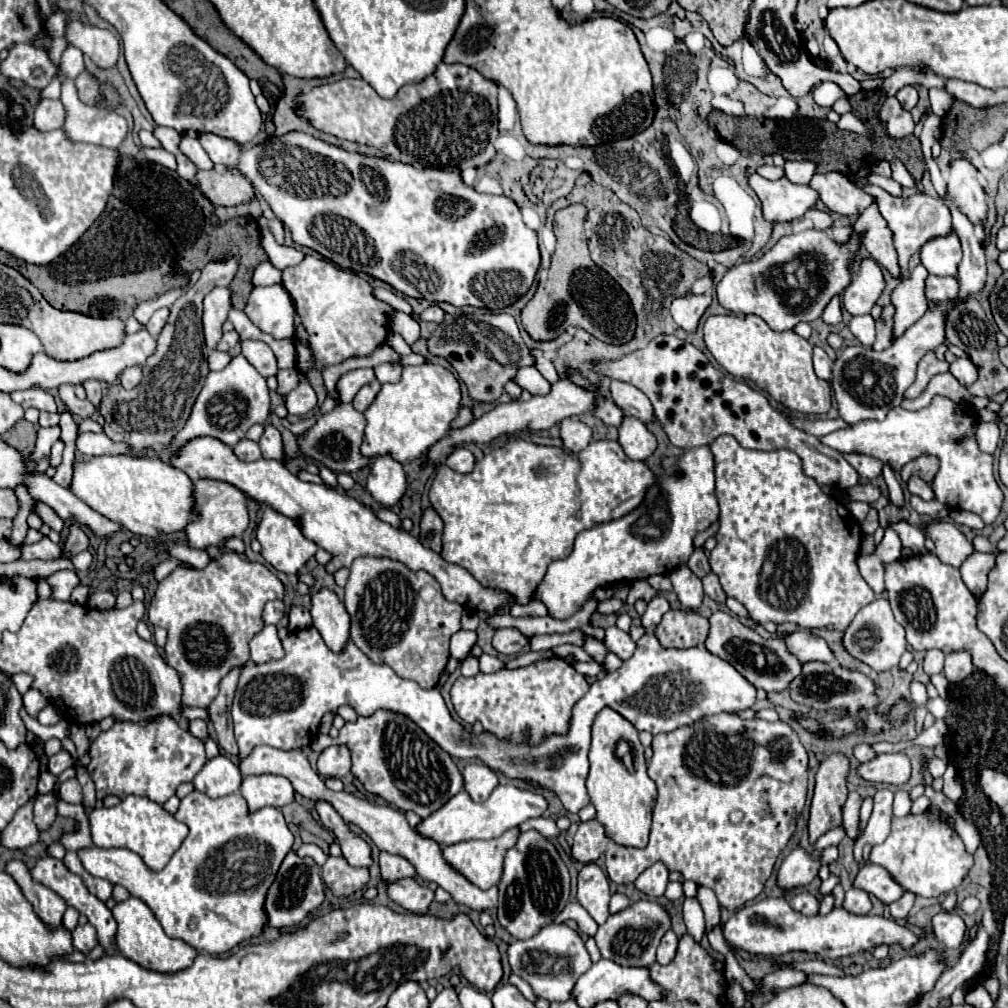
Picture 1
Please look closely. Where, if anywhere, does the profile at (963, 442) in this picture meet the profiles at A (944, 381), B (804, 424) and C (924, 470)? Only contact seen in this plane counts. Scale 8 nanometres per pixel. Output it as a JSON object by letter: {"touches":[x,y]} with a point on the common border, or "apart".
{"A":{"touches":[931,402]},"B":{"touches":[833,431]},"C":{"touches":[919,458]}}

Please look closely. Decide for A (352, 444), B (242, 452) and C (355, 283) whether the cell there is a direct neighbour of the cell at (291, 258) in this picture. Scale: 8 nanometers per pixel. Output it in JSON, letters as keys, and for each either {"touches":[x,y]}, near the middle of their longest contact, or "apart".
{"A":"apart","B":"apart","C":{"touches":[295,264]}}

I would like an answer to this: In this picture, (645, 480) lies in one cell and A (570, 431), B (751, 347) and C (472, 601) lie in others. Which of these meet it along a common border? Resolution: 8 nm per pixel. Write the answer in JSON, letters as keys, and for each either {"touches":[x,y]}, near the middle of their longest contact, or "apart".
{"A":{"touches":[577,451]},"B":"apart","C":{"touches":[475,577]}}

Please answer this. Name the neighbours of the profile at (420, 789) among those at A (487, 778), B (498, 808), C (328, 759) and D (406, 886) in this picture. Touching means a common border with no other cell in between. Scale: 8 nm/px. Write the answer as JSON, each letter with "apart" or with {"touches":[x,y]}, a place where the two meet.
{"A":{"touches":[463,778]},"B":{"touches":[443,804]},"C":{"touches":[347,749]},"D":"apart"}

